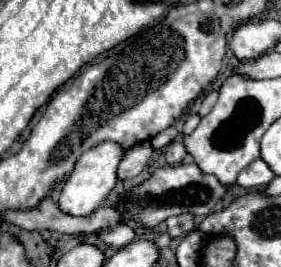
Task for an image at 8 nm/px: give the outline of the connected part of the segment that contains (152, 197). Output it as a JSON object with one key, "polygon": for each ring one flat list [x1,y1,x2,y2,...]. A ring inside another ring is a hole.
{"polygon":[[166,165,158,167,150,173,150,177,138,185,132,185,126,189,126,201,124,197,116,197,114,203,118,207,126,209,126,215,130,215,132,221,140,223,146,229,154,229,158,223,166,221,172,215,182,215,190,213,194,217,206,217,208,213,214,211,216,203,224,197,228,189,220,185,220,181,212,175,202,173,196,165],[124,201,124,203,122,203]]}

